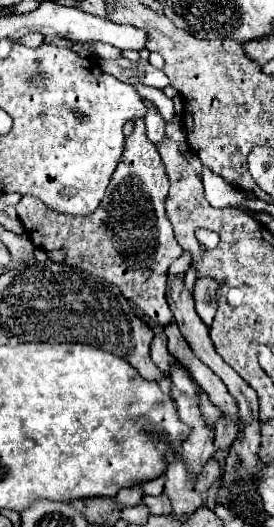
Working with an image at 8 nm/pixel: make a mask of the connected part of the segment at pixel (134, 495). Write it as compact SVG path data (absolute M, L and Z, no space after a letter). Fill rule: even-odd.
M140 487L124 489L124 491L120 491L114 499L116 499L118 507L132 507L132 505L138 505L138 503L142 501L142 489L140 489Z

